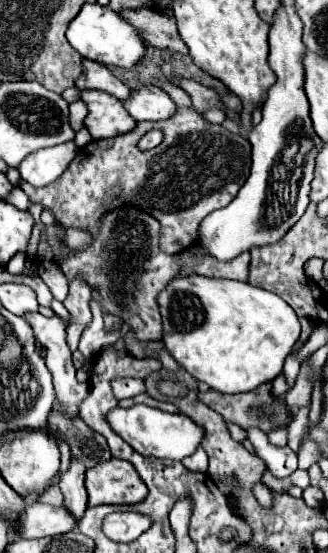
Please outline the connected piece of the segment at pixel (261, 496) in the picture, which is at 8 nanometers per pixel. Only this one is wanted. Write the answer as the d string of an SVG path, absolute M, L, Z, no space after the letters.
M264 484L254 486L254 494L256 494L256 500L258 500L262 506L270 506L270 504L272 504L272 494L270 494L270 488L268 488L268 486L264 486Z

